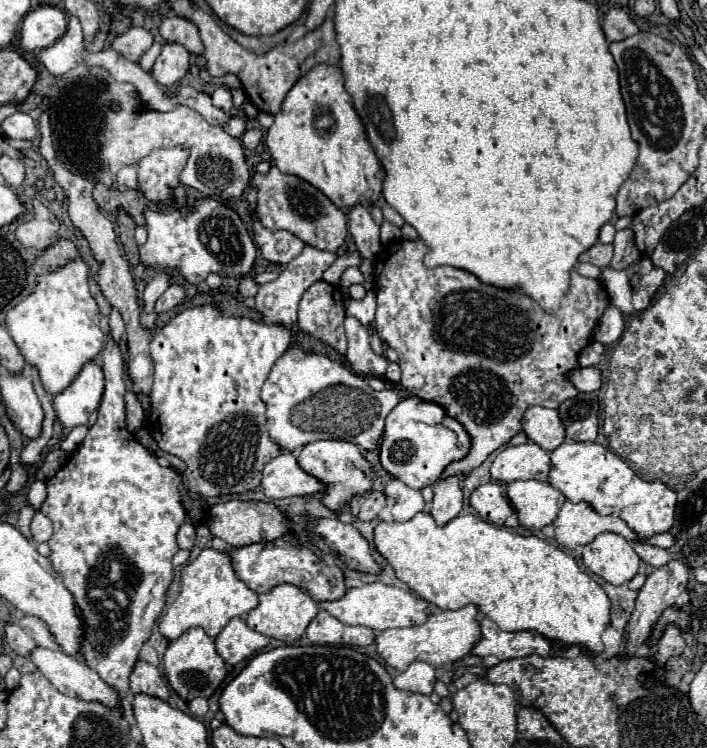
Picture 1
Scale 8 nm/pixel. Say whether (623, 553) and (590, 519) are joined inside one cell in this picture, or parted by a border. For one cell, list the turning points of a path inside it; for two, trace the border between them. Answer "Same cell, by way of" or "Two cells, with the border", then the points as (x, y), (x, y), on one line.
Two cells, with the border (582, 548), (604, 532), (619, 534), (633, 543)

